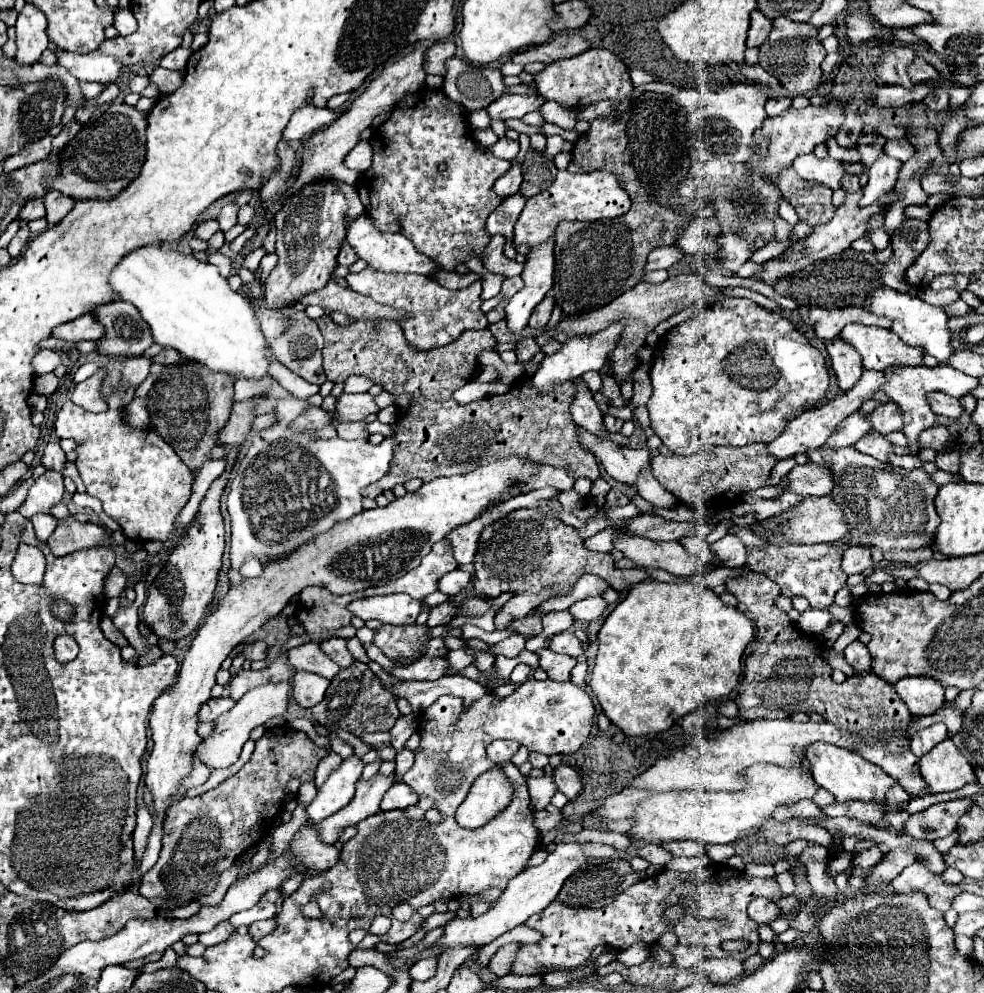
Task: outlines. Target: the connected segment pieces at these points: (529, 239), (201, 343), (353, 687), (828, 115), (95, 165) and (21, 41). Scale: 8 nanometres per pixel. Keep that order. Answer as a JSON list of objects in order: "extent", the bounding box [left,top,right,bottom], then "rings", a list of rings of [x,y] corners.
[{"extent":[514,170,630,246],"rings":[[[560,170],[558,178],[552,186],[532,198],[528,198],[516,226],[514,226],[514,246],[528,244],[536,246],[548,240],[560,220],[602,220],[602,218],[618,218],[630,210],[630,196],[620,188],[614,174],[594,170],[572,174],[568,170]]]},{"extent":[110,246,268,380],"rings":[[[142,246],[138,250],[132,250],[128,258],[122,258],[118,266],[110,272],[110,286],[116,294],[116,298],[126,300],[138,308],[142,318],[152,330],[152,338],[156,344],[164,348],[174,348],[188,360],[198,360],[206,364],[214,372],[228,372],[236,378],[246,378],[246,380],[260,380],[268,370],[268,360],[266,360],[266,338],[262,336],[258,318],[254,316],[250,302],[234,292],[226,278],[218,274],[218,268],[212,266],[210,262],[200,262],[192,254],[186,256],[176,250],[166,250],[162,246]]]},{"extent":[312,660,400,736],"rings":[[[354,660],[354,666],[342,669],[330,680],[330,686],[326,690],[326,698],[312,708],[314,720],[328,730],[348,730],[354,736],[360,736],[366,726],[368,732],[388,732],[394,722],[398,720],[400,712],[396,708],[396,698],[382,688],[378,676],[368,668],[368,664],[362,664]]]},{"extent":[748,102,844,180],"rings":[[[832,102],[832,104],[822,104],[822,106],[806,106],[802,110],[786,110],[782,112],[780,116],[776,118],[768,118],[760,130],[760,136],[762,132],[770,136],[770,150],[768,150],[768,156],[754,156],[748,164],[754,172],[774,180],[780,170],[788,168],[796,156],[802,156],[802,154],[810,154],[814,150],[816,144],[822,144],[826,142],[828,138],[834,138],[842,126],[842,120],[844,120],[844,102]]]},{"extent":[52,104,148,200],"rings":[[[110,104],[106,112],[88,122],[62,150],[60,178],[54,180],[52,186],[74,200],[106,200],[118,196],[142,170],[146,156],[146,118],[148,112],[136,110],[136,106]]]},{"extent":[16,4,48,64],"rings":[[[26,4],[16,20],[16,62],[34,64],[48,48],[46,16],[36,6]]]}]

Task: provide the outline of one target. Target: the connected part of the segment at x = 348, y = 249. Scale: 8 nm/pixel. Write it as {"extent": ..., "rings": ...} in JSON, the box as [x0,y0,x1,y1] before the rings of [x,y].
{"extent":[338,242,358,266],"rings":[[[344,242],[342,248],[340,248],[340,254],[338,254],[338,264],[342,264],[342,266],[352,266],[356,260],[358,260],[358,256],[356,256],[354,248],[352,248],[348,242]]]}

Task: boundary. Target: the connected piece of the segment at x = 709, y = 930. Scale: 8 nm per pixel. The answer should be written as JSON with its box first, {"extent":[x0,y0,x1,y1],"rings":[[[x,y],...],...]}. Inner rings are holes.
{"extent":[512,864,782,974],"rings":[[[716,864],[715,870],[708,872],[708,866],[702,870],[694,870],[690,874],[682,872],[670,872],[664,870],[652,878],[646,878],[628,890],[620,894],[610,906],[590,910],[590,908],[570,908],[560,902],[552,902],[542,912],[534,914],[526,926],[534,926],[534,930],[542,932],[544,938],[538,944],[522,944],[514,964],[512,974],[538,974],[542,968],[568,968],[574,970],[588,962],[592,950],[598,944],[608,944],[616,950],[624,950],[632,946],[634,942],[646,942],[654,944],[662,932],[668,930],[668,922],[662,920],[662,912],[670,904],[678,904],[684,908],[684,916],[678,922],[672,922],[676,936],[682,944],[700,946],[708,956],[716,954],[718,958],[724,956],[736,956],[738,960],[746,960],[752,954],[758,952],[758,924],[746,914],[748,902],[754,898],[764,896],[776,902],[782,892],[778,888],[776,880],[764,880],[764,878],[752,878],[744,870],[727,868]],[[712,918],[726,918],[730,924],[728,928],[720,930],[712,924]],[[744,938],[748,942],[748,948],[738,954],[724,952],[720,944],[724,940],[736,940]]]}

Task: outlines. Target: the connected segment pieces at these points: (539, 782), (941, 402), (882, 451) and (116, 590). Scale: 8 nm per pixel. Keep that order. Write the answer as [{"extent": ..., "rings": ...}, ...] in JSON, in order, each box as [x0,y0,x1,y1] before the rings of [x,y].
[{"extent":[527,764,557,811],"rings":[[[548,764],[544,768],[544,776],[539,778],[527,778],[527,786],[530,796],[530,804],[533,810],[540,811],[550,803],[556,793],[557,786],[552,780],[554,769]]]},{"extent":[926,392,964,418],"rings":[[[934,392],[930,394],[930,398],[926,398],[930,402],[930,408],[934,410],[934,414],[940,414],[940,416],[948,416],[948,418],[962,418],[964,416],[964,408],[960,406],[960,402],[956,398],[950,398],[948,394],[942,394],[942,392]]]},{"extent":[854,436,892,462],"rings":[[[864,436],[854,444],[856,450],[870,454],[872,458],[878,458],[880,462],[888,460],[888,454],[892,452],[892,444],[882,436]]]},{"extent":[104,569,126,598],"rings":[[[114,569],[114,572],[110,572],[110,576],[106,577],[106,588],[104,588],[106,598],[120,596],[124,588],[126,588],[126,574],[120,569]]]}]

